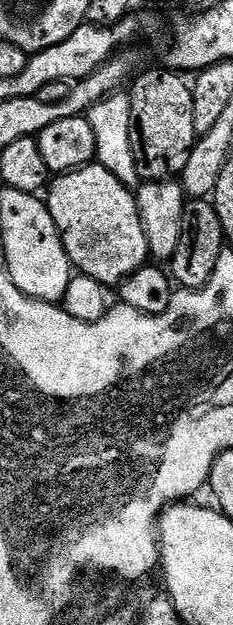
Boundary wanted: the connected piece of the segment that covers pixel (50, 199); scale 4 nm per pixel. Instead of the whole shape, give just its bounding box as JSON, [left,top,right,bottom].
[44,165,150,285]

